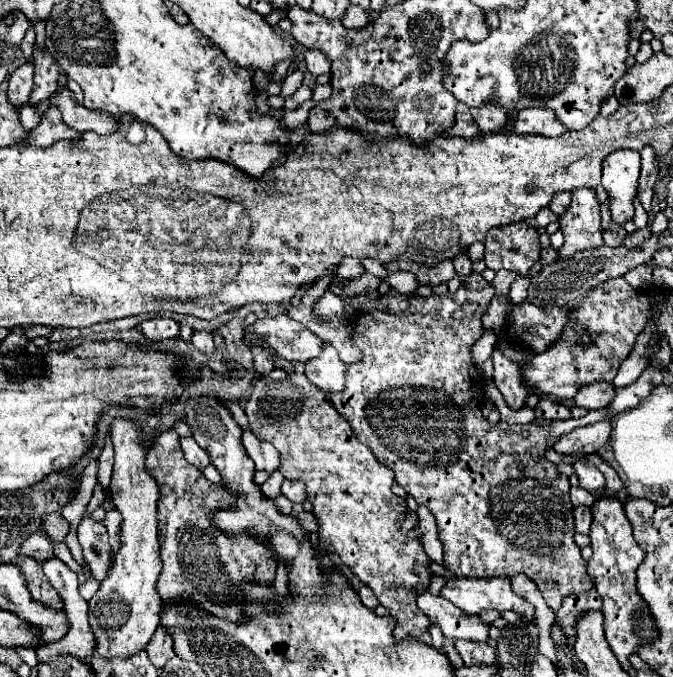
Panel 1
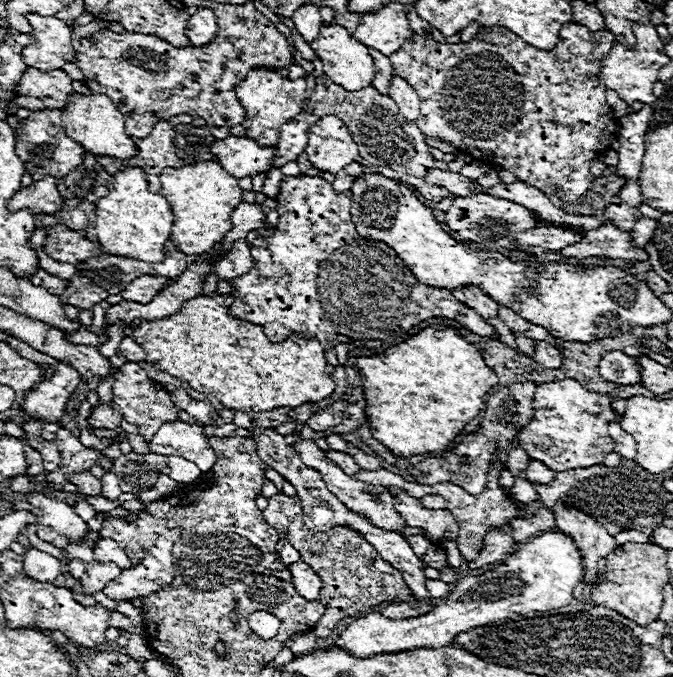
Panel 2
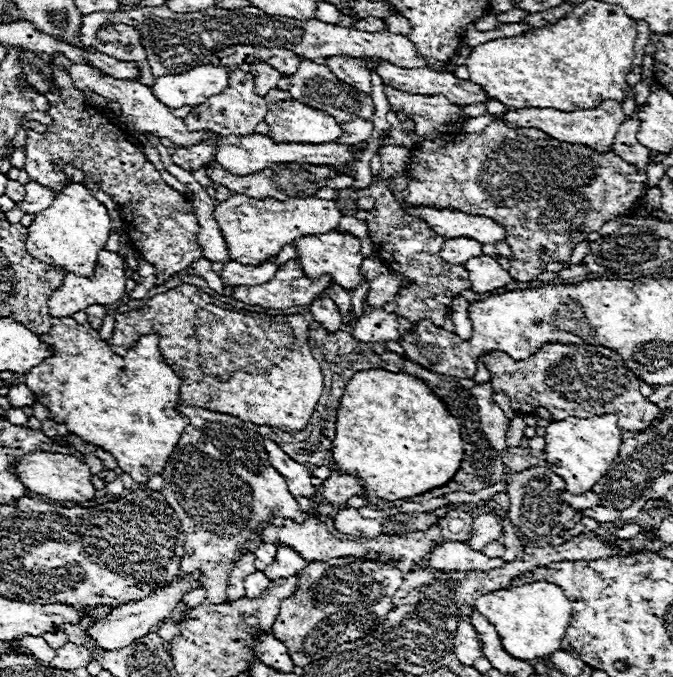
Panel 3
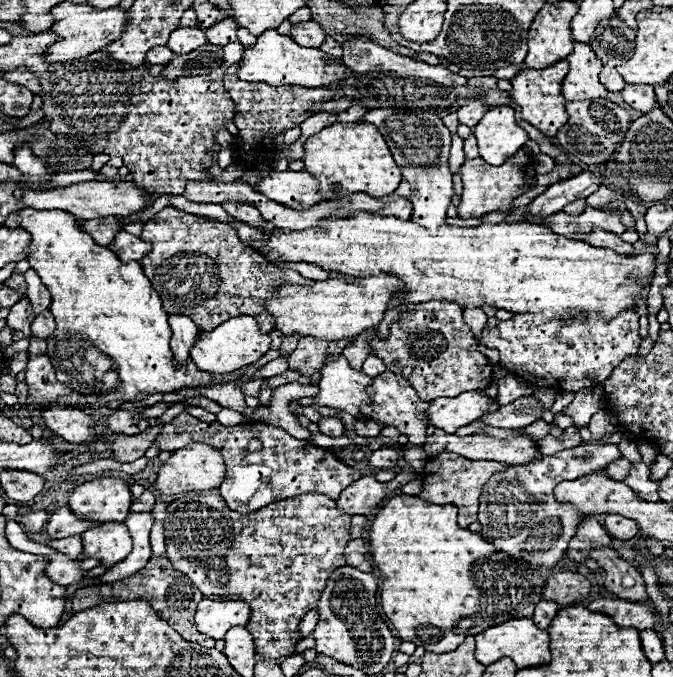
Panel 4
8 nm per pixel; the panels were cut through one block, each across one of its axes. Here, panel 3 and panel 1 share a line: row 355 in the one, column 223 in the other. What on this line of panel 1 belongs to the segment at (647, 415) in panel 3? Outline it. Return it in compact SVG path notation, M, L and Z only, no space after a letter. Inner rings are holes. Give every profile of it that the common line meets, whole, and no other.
M174 430L160 432L148 450L148 470L156 478L160 486L160 500L158 500L158 538L160 538L160 558L162 558L162 574L158 578L158 594L164 602L172 600L186 600L198 604L202 610L220 616L230 622L242 620L242 594L238 590L242 580L256 580L256 582L272 582L276 574L276 560L274 554L268 552L260 542L250 538L248 534L226 534L212 526L210 512L220 508L230 508L236 502L236 494L224 484L212 484L204 478L200 470L196 470L182 454L178 434Z

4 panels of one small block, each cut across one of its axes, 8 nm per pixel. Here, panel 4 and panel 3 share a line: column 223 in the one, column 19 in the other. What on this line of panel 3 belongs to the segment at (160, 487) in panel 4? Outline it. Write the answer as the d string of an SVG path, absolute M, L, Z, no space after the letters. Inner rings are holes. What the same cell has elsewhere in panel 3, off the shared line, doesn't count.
M28 452L18 462L14 462L14 474L18 480L36 494L48 496L52 500L68 500L68 502L88 502L94 500L94 486L90 482L92 474L84 462L80 462L76 456L66 456L60 452Z

